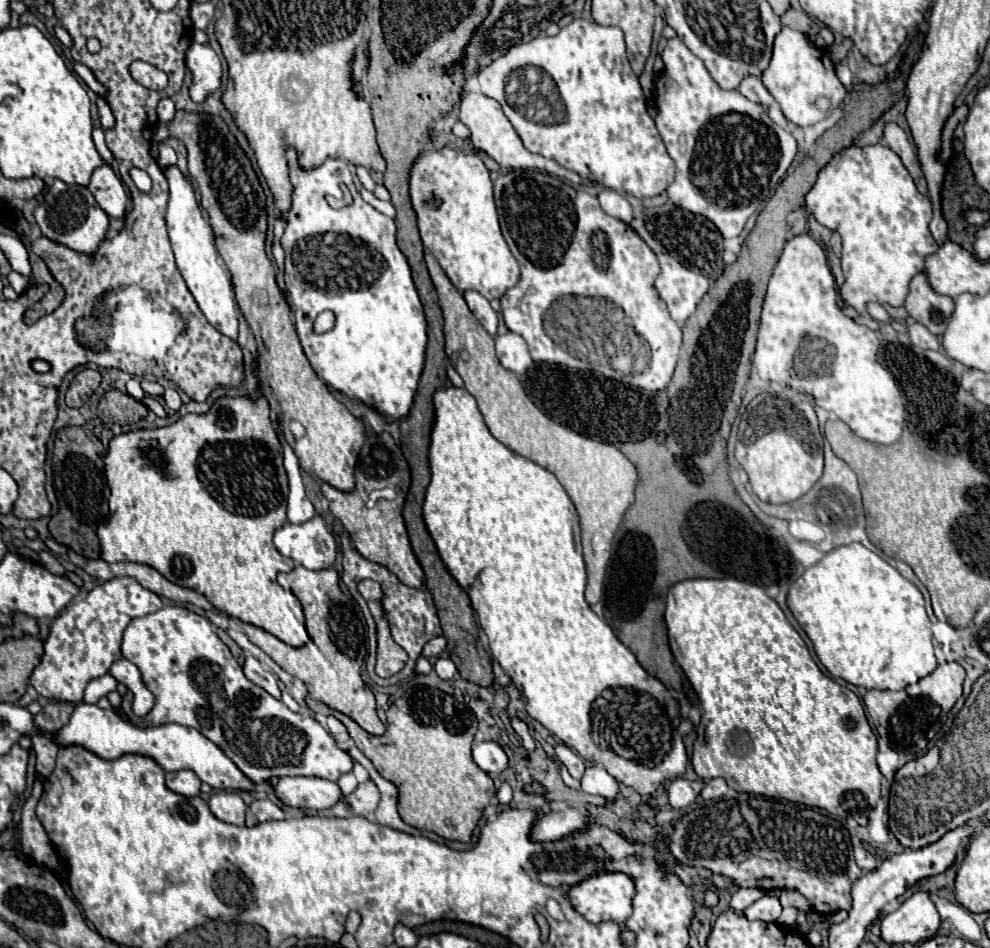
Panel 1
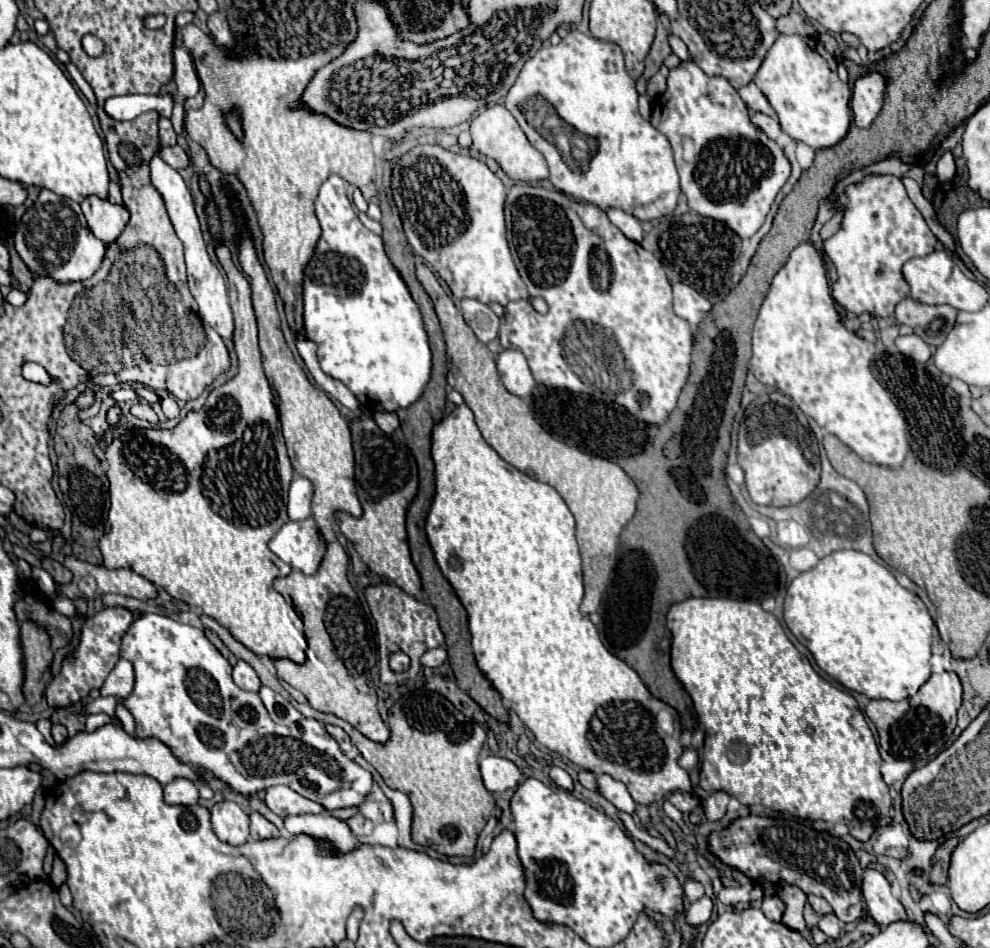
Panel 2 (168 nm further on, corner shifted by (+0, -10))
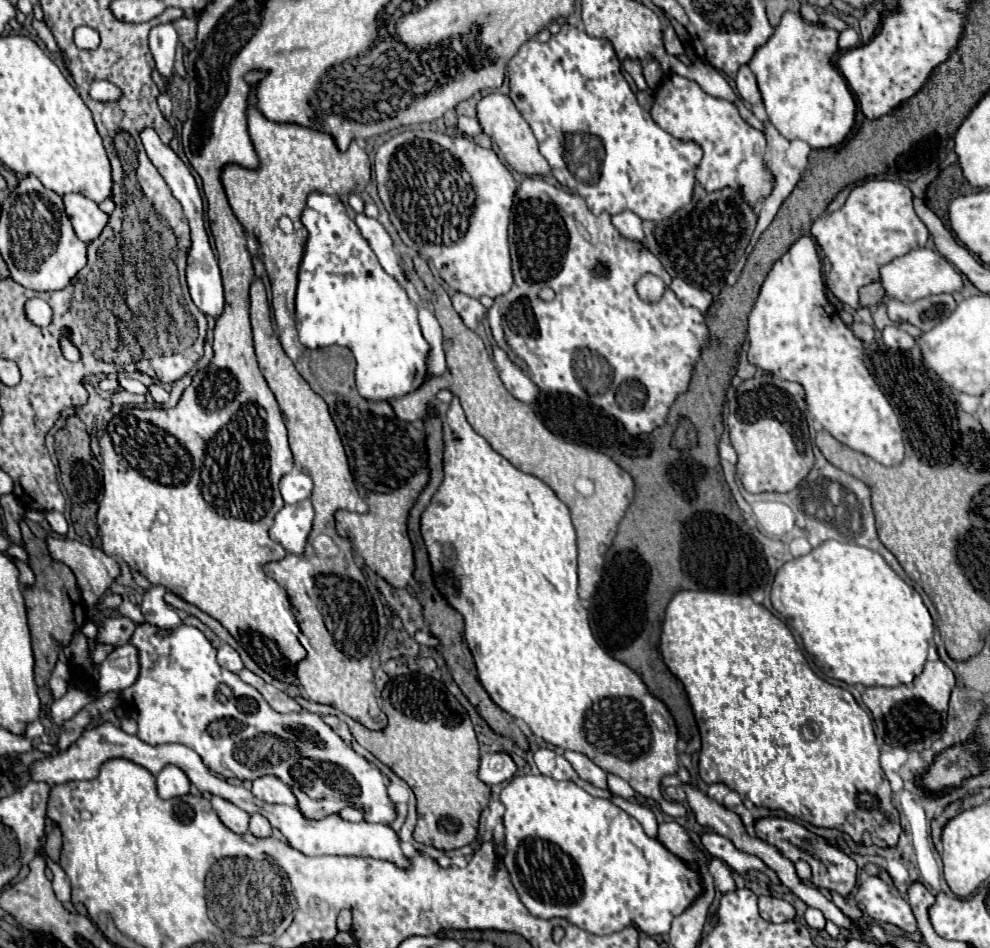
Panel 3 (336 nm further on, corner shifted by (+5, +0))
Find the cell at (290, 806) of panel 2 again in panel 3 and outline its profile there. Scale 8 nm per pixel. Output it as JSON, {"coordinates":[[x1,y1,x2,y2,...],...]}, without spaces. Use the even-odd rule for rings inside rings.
{"coordinates":[[262,776,262,778,252,780,252,794,258,800,264,800,268,804,296,806,296,798,290,792,290,788,276,776]]}

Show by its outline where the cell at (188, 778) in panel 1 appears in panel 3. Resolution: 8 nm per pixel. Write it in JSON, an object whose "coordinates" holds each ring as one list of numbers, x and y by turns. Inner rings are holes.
{"coordinates":[[178,766,162,768,162,772,156,774,156,784,158,784,160,798,164,798,164,800,184,796,190,790,190,780]]}

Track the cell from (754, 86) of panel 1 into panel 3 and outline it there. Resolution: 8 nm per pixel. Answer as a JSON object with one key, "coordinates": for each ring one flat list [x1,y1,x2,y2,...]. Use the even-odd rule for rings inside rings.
{"coordinates":[[746,64,740,66,740,70,738,70,736,90,738,90,738,94,740,94,748,104,752,104,752,106,754,106,754,104,762,104,762,96,760,96,756,78,754,78,752,70,750,70]]}

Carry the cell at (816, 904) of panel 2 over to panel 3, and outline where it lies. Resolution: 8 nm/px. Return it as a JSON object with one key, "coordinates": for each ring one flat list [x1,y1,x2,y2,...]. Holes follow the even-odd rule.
{"coordinates":[[832,892,832,902,834,902,846,916,850,916,852,920,860,920,860,918,862,918,862,910,860,910,858,906,848,904,840,894,834,894,834,892]]}

